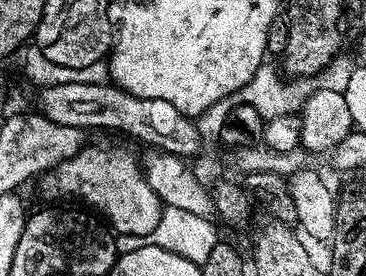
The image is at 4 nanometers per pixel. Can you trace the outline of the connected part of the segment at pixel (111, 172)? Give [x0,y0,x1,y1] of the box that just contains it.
[39,146,162,237]

